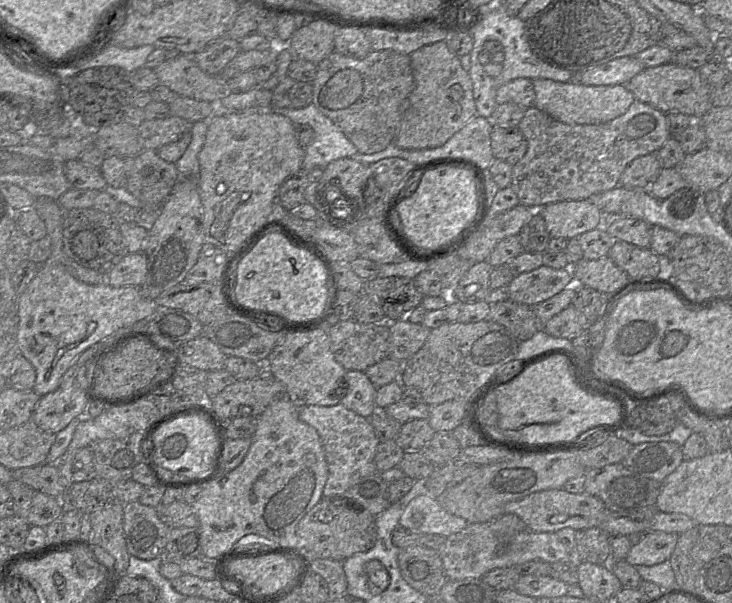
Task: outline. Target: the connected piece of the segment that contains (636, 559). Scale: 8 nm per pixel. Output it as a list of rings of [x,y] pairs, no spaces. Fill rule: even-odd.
[[[647,531],[645,537],[632,545],[625,561],[633,566],[652,566],[670,559],[679,534],[663,531]]]

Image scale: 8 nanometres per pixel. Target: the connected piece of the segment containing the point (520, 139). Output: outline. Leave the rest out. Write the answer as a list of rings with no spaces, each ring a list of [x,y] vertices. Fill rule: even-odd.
[[[493,126],[490,134],[494,158],[515,165],[527,151],[527,141],[518,127]]]

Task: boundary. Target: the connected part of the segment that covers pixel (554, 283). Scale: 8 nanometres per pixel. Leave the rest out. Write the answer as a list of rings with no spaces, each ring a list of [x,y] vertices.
[[[542,265],[514,276],[508,285],[508,300],[533,307],[573,285],[571,268],[554,269]]]

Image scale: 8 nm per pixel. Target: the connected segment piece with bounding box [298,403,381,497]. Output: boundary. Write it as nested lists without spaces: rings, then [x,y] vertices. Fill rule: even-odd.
[[[342,403],[335,406],[298,406],[300,419],[314,427],[322,442],[328,466],[328,478],[323,497],[341,496],[360,479],[377,472],[375,455],[380,443],[368,418],[347,409]]]

